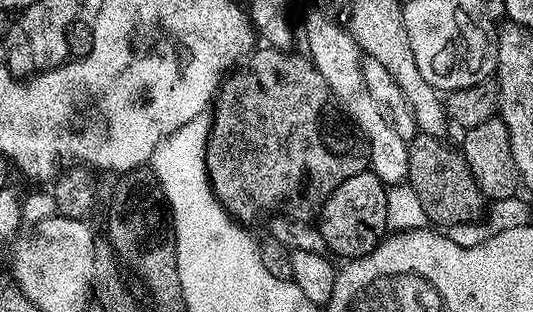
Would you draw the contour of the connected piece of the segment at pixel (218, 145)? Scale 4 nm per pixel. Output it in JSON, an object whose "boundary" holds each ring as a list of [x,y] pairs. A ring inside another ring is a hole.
{"boundary":[[[271,45],[261,48],[261,51],[253,50],[242,65],[223,80],[214,100],[208,145],[204,148],[208,182],[225,211],[237,221],[244,221],[248,207],[255,203],[270,209],[269,212],[287,215],[289,219],[308,221],[319,216],[320,208],[334,189],[369,166],[368,141],[344,114],[330,85],[326,85],[322,73],[318,73],[307,54],[291,55],[291,50]]]}

